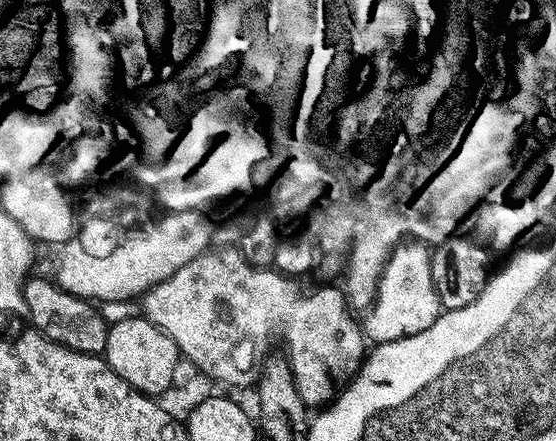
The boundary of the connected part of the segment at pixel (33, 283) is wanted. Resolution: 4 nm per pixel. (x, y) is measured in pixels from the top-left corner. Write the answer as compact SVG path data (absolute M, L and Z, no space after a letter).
M27 278L22 288L22 296L26 302L26 315L28 320L30 319L29 326L40 332L44 338L73 351L102 355L108 345L110 325L106 323L99 308L89 299L81 299L68 293L49 278L48 280L34 278Z

